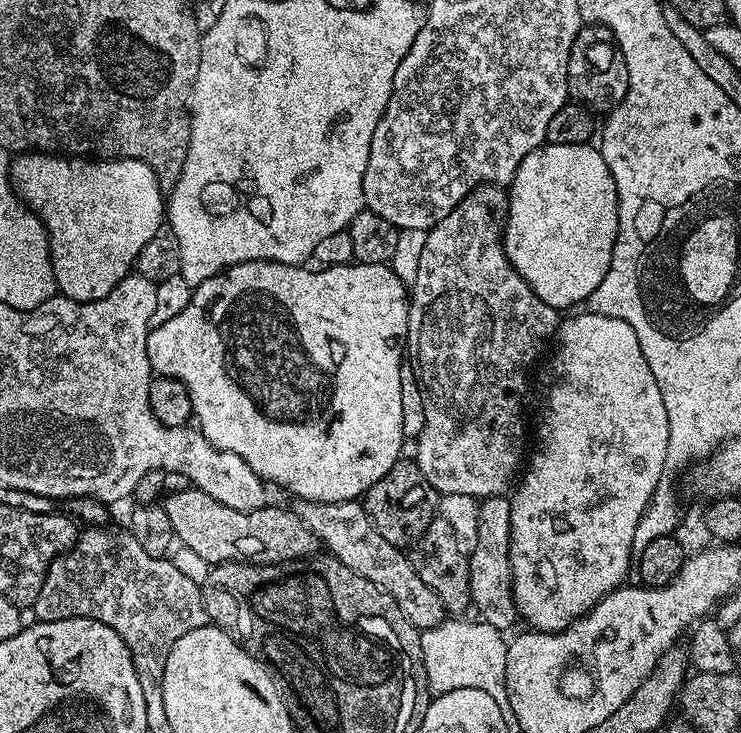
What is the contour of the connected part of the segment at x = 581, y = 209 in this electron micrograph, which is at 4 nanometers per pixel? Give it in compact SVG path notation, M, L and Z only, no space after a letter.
M545 142L522 158L506 188L506 215L502 220L504 253L514 270L522 274L530 290L534 290L546 306L568 310L564 308L571 304L583 305L588 296L598 290L598 282L602 282L602 278L606 278L606 270L610 270L617 234L618 194L610 166L606 166L606 158L602 158L599 147L588 142Z

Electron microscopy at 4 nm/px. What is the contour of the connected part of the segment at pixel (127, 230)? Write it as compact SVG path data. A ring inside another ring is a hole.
M21 152L11 161L11 181L16 194L24 204L36 215L48 232L48 242L52 254L54 278L59 295L77 300L90 302L98 298L106 298L110 290L114 290L122 278L126 278L133 271L136 260L146 246L156 235L160 234L166 224L166 192L160 189L161 177L152 165L145 160L125 160L123 158L73 158L67 154L45 154L42 152Z

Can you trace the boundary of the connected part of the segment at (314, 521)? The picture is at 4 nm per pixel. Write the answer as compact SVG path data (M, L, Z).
M305 500L295 505L294 511L322 541L323 547L325 544L333 548L336 551L333 553L343 564L350 566L350 570L362 574L382 591L389 592L414 627L421 630L435 628L445 619L446 607L440 596L422 582L411 559L407 555L403 556L400 553L403 551L397 545L382 538L382 534L364 513L363 503L347 500L344 504L316 504L312 500Z

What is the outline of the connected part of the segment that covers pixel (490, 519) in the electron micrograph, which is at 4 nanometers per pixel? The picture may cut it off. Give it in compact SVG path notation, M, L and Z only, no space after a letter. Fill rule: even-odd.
M497 494L485 496L479 501L480 521L478 522L478 538L476 544L470 549L469 555L469 594L471 607L480 611L479 619L490 626L501 630L509 630L518 624L516 599L512 596L512 567L510 566L510 510L511 499L507 495Z

